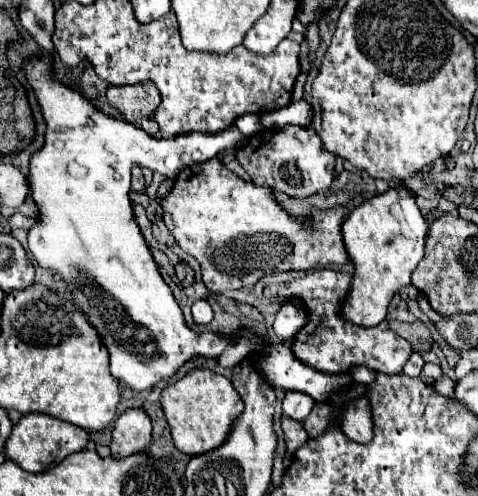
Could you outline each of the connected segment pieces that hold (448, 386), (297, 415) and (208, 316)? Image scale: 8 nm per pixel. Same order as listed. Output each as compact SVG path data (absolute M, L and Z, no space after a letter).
M442 376L442 378L438 378L438 380L432 384L432 388L434 388L436 394L450 396L450 394L452 394L452 388L454 388L454 382L452 382L448 376Z
M286 392L284 402L282 402L284 414L298 422L304 422L304 418L310 414L312 408L314 408L314 400L300 392Z
M196 300L192 304L192 316L194 316L194 324L198 326L208 326L214 318L214 312L210 308L210 304L206 300Z

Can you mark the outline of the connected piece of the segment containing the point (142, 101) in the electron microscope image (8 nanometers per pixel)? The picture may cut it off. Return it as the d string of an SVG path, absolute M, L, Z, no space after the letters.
M152 82L120 86L120 88L110 86L106 98L130 124L138 126L150 136L158 134L154 112L160 106L160 94Z

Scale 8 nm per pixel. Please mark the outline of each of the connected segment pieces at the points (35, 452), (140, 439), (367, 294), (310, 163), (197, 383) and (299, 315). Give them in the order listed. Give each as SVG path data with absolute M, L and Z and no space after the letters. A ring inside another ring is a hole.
M26 414L14 426L10 438L6 440L6 454L12 462L16 462L26 472L46 472L58 466L66 456L84 450L90 440L88 430L82 430L74 424L68 424L58 418L50 418L46 414Z
M130 408L120 414L112 430L112 458L128 458L150 444L152 420L142 408Z
M390 188L360 206L356 206L342 224L346 254L354 266L354 282L344 302L344 318L360 326L376 326L386 318L388 306L404 286L424 256L424 238L428 224L420 214L414 194L404 188Z
M244 114L240 116L234 126L244 134L250 136L244 146L238 148L236 160L240 166L250 174L256 186L268 186L274 192L282 192L294 198L312 196L324 188L328 188L334 180L334 154L322 148L322 142L314 128L302 126L284 126L282 130L262 130L260 114ZM258 132L258 134L256 134Z
M194 368L178 382L168 384L162 390L160 402L176 448L188 456L204 454L206 450L220 446L230 430L232 420L244 410L244 402L234 390L230 378L224 378L206 368Z
M286 302L286 306L282 306L276 314L272 330L282 342L286 342L286 340L294 338L294 334L298 334L298 330L304 326L304 322L306 322L304 310L298 310L294 304Z

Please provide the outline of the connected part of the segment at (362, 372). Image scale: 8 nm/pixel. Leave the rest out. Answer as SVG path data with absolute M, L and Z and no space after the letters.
M366 368L352 370L352 376L356 378L356 384L362 384L362 386L370 386L376 380L376 374L370 372L370 370L366 370Z

